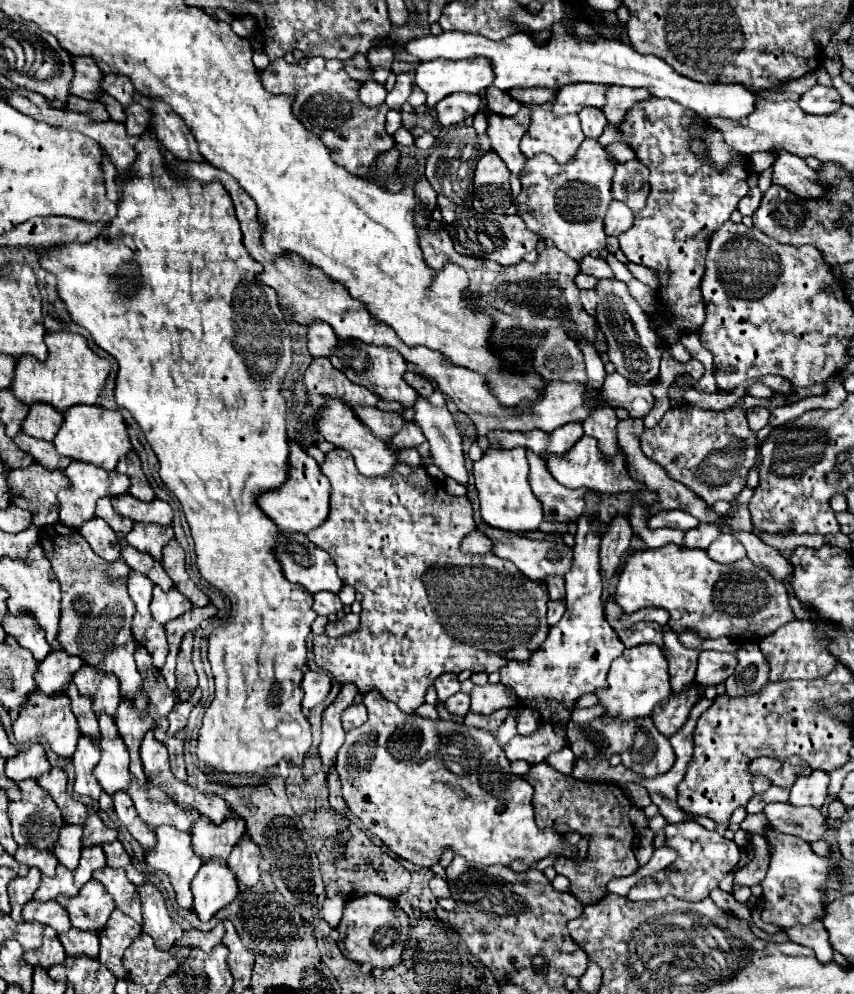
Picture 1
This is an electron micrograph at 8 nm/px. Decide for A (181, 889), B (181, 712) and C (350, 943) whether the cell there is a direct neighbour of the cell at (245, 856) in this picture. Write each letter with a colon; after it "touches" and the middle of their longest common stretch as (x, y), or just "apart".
A: apart
B: apart
C: apart

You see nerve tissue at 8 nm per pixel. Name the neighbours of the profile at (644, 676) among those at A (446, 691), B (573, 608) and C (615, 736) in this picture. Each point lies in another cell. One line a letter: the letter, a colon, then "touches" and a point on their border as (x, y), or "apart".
A: apart
B: touches (608, 670)
C: touches (624, 720)

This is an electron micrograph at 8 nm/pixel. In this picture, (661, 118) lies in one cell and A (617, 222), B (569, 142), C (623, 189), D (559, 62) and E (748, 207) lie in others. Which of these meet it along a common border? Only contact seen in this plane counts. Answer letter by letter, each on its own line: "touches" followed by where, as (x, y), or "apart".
A: touches (631, 225)
B: apart
C: touches (648, 182)
D: touches (675, 102)
E: touches (741, 198)

